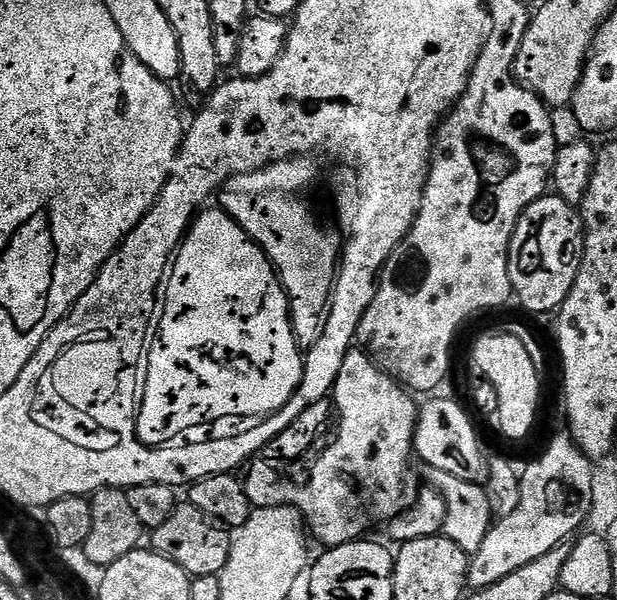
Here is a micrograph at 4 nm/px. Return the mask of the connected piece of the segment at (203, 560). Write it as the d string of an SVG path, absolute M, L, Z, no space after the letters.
M186 501L175 507L172 517L168 517L164 525L149 532L148 543L150 539L149 546L157 555L176 561L176 565L180 565L180 569L184 569L191 577L219 576L230 556L231 538L231 532L217 519L213 519L208 513L196 509Z

